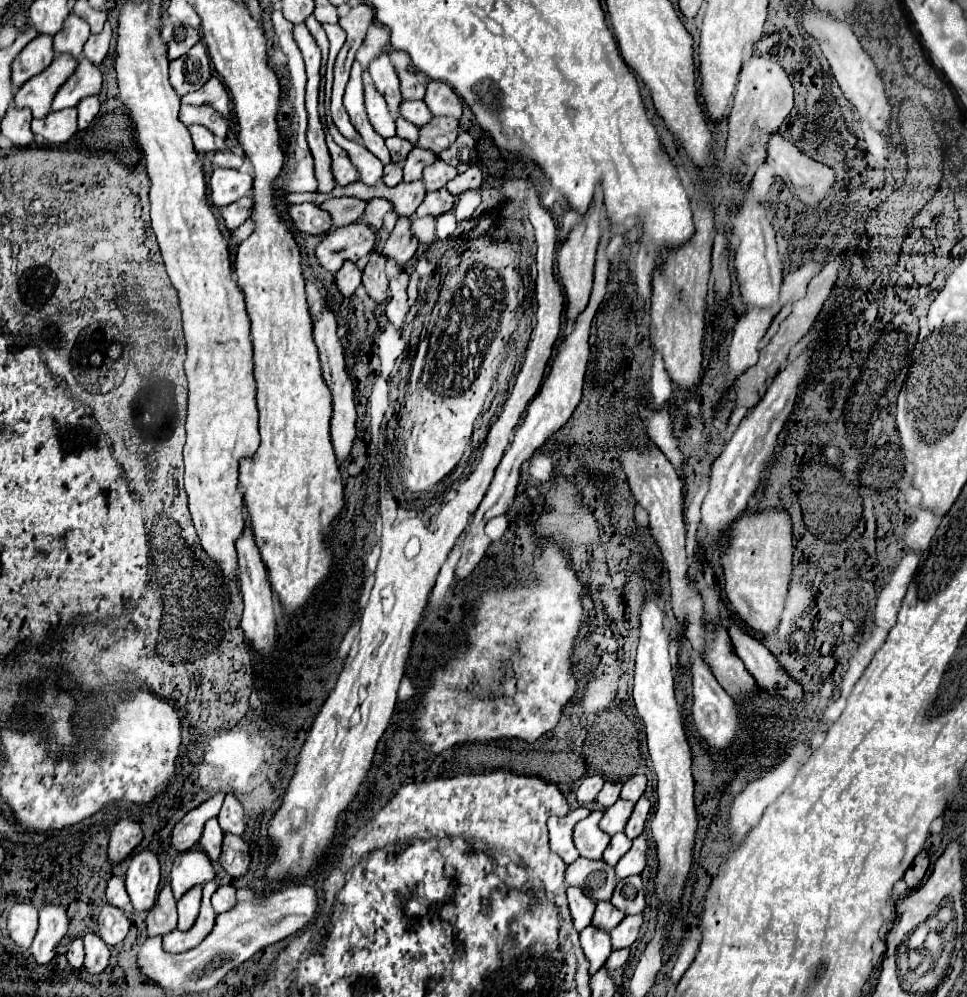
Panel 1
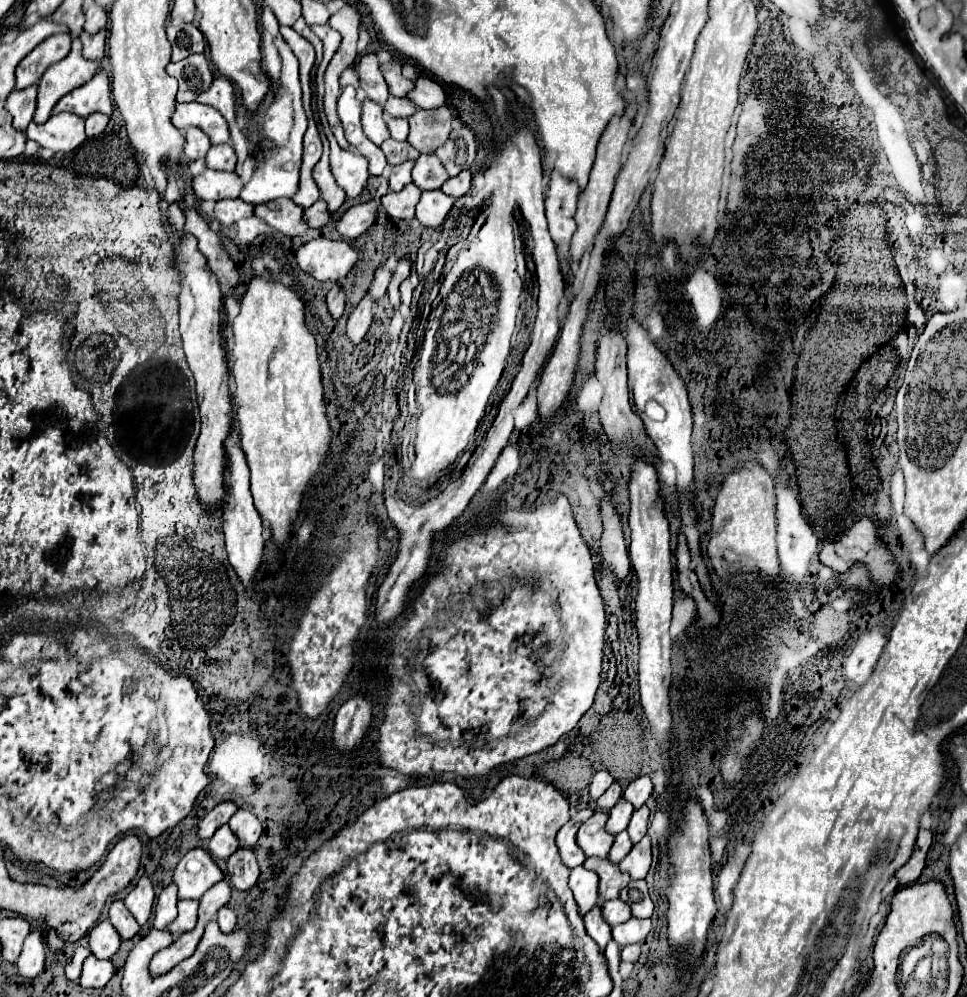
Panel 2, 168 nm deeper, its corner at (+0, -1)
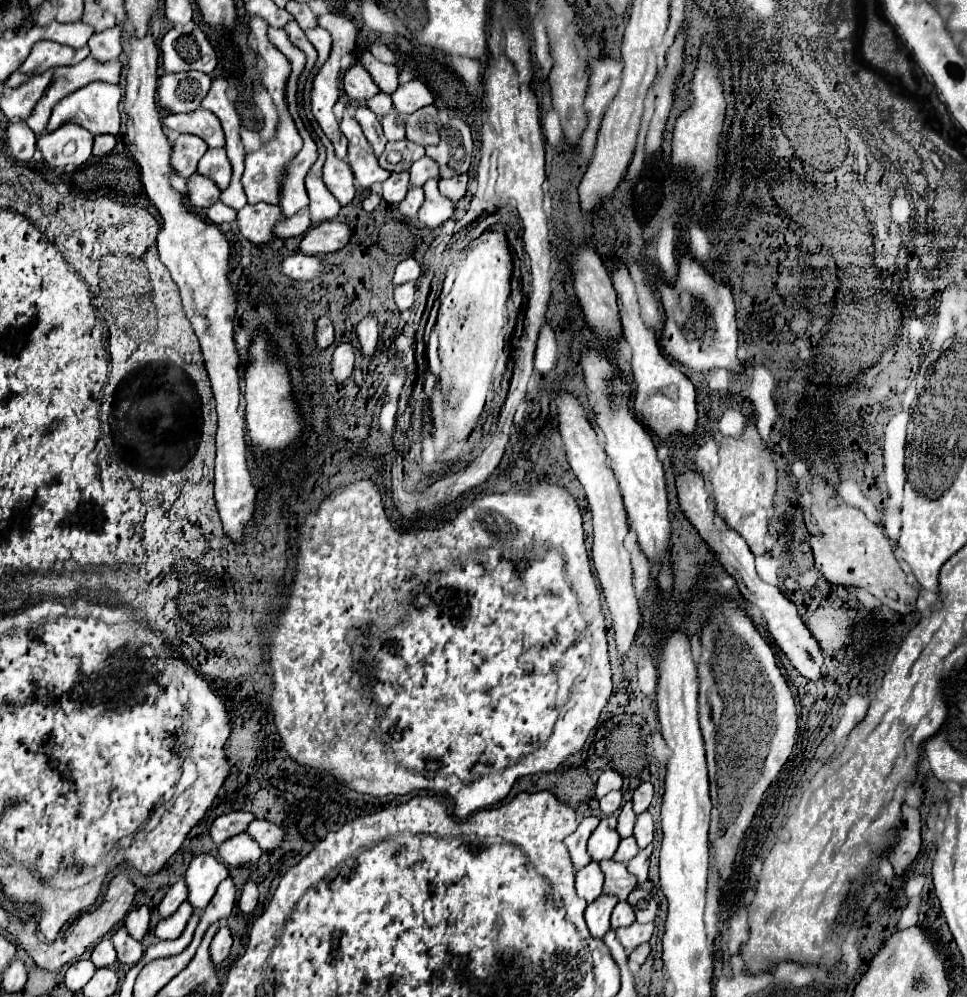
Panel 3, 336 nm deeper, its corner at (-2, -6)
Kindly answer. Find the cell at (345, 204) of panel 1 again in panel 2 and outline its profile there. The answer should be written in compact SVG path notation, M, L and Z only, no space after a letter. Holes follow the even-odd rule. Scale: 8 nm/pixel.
M319 199L309 209L305 209L305 219L309 221L309 227L321 229L321 227L325 227L327 223L333 221L333 215L327 213L327 205L323 205L323 199Z

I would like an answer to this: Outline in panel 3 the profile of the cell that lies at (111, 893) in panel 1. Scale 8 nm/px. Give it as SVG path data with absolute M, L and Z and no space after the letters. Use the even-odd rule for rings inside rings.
M119 928L113 938L111 938L113 946L115 946L115 952L117 952L117 960L121 964L129 964L133 966L137 960L141 960L141 954L143 954L143 948L137 940L133 940L125 928Z

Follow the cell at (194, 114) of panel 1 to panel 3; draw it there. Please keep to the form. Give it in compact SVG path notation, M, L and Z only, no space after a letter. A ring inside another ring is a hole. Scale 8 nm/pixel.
M199 108L197 112L187 112L187 114L167 114L165 118L161 118L161 124L175 132L195 134L201 140L205 140L209 148L225 146L219 118L215 114L209 114L209 110Z

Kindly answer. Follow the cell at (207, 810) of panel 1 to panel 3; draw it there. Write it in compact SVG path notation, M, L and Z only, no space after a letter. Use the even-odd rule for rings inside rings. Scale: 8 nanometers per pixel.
M243 810L223 814L211 824L211 838L215 840L215 844L223 844L225 840L245 832L249 822L253 822L253 820L255 820L255 816L251 812L243 812Z

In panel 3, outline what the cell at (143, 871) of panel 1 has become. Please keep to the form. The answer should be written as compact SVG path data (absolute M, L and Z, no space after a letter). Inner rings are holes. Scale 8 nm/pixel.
M139 906L139 908L133 908L125 920L123 920L125 928L127 928L127 934L131 934L131 938L135 940L141 940L147 930L149 930L149 908L147 906Z

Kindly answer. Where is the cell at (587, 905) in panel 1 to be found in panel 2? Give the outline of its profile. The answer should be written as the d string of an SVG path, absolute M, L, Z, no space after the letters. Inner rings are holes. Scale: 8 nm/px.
M583 867L571 869L569 889L573 891L573 897L577 901L581 915L585 915L587 911L591 911L597 905L597 899L599 899L597 881L599 881L599 877L593 871L587 871Z

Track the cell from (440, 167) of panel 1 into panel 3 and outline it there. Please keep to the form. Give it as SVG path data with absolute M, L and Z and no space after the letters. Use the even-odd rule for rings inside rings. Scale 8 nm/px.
M427 156L413 162L413 166L409 168L409 174L411 174L411 180L409 180L411 186L423 186L429 178L439 178L437 164Z

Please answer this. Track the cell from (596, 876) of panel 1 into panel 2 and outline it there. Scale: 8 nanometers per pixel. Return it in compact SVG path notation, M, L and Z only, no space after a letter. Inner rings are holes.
M587 857L583 863L585 869L591 869L599 875L599 895L601 899L617 899L619 891L629 883L629 875L621 873L617 865L613 865L609 859L599 857Z

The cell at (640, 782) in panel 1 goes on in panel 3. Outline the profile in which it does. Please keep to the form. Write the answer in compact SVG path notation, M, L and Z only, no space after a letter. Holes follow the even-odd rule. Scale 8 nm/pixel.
M643 782L633 794L633 810L635 810L635 814L645 812L649 808L649 804L651 804L651 798L653 798L653 784Z

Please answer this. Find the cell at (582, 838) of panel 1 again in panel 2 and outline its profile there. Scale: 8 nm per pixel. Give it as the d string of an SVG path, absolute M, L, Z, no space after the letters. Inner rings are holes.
M595 811L591 819L579 829L577 833L577 845L583 849L583 853L595 855L595 857L607 857L611 845L613 845L613 835L605 831L605 821L607 813L605 811Z

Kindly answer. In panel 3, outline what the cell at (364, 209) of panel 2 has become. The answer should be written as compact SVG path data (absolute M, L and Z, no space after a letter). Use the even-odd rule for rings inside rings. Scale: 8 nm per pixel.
M321 222L319 226L313 226L313 230L303 234L303 240L299 242L299 252L307 256L335 252L349 242L349 236L351 236L351 230L347 224Z

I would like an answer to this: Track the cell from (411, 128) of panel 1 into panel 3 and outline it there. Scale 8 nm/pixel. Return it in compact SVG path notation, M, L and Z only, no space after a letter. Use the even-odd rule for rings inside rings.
M391 112L381 118L381 124L383 124L383 132L385 132L387 140L403 140L405 138L405 116Z

